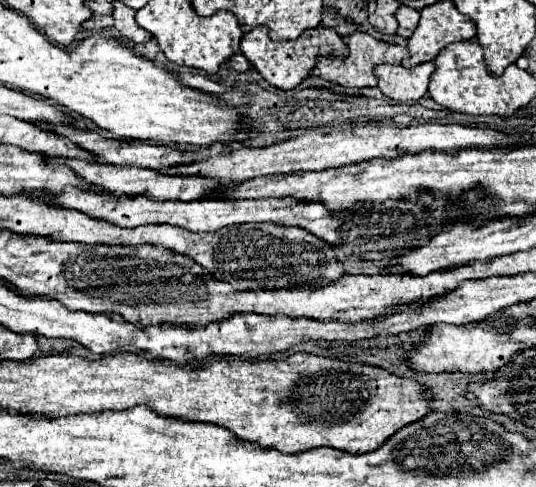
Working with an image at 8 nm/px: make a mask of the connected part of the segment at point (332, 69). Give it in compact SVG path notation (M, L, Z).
M355 31L353 35L347 37L347 47L349 47L349 55L343 57L343 59L319 57L313 73L321 75L323 79L329 79L329 81L335 81L339 85L345 85L345 87L373 87L375 85L375 75L373 75L375 65L379 65L379 63L399 65L401 59L409 57L407 47L379 41L379 39L375 39L375 37L367 35L367 33L361 33L361 31Z

